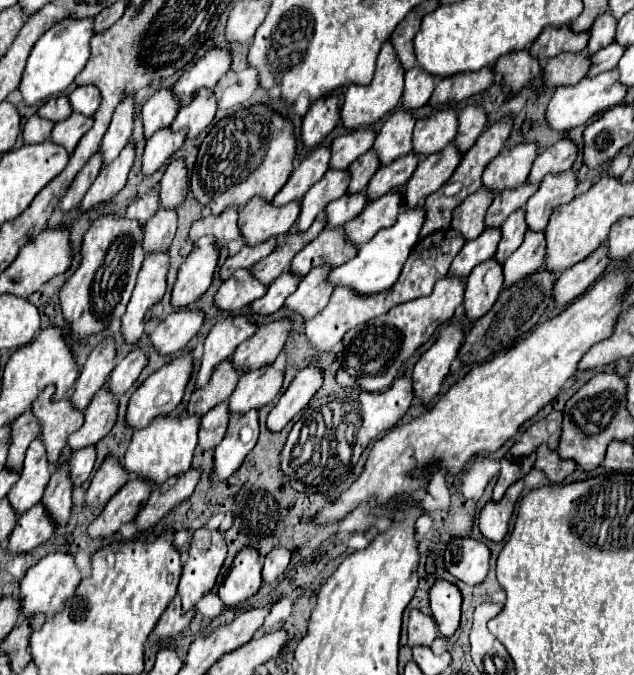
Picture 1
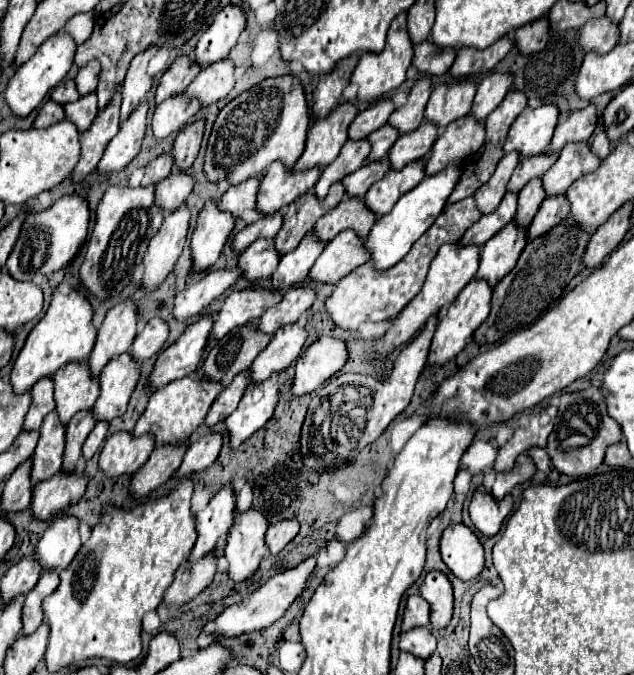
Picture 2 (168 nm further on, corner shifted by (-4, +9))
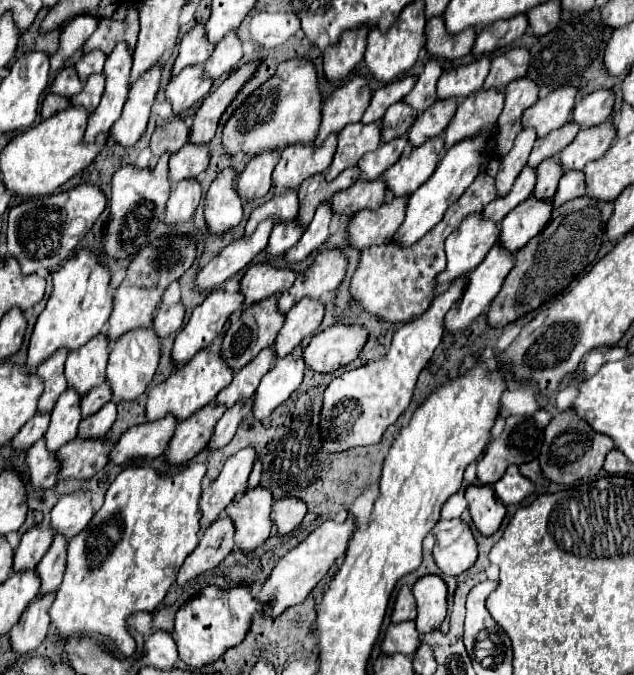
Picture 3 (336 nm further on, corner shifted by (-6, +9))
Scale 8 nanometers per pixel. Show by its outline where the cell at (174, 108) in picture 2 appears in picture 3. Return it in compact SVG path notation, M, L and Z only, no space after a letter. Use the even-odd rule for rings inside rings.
M204 65L184 67L166 85L166 97L172 101L174 115L180 115L182 111L190 109L196 101L210 93L214 79L206 79L206 75L202 75L202 67Z

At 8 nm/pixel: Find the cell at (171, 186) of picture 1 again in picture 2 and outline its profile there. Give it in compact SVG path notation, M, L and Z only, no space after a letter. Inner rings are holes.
M196 121L192 125L186 125L176 141L174 141L174 149L172 149L172 157L174 157L174 167L178 171L188 171L198 155L200 149L200 141L204 135L204 121Z

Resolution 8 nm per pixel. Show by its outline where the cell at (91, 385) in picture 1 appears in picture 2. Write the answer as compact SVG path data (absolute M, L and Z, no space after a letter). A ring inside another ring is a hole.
M132 301L116 303L108 311L104 323L98 329L96 345L88 359L88 367L94 377L98 377L98 373L108 365L108 361L130 351L130 345L136 337L136 323L138 315Z

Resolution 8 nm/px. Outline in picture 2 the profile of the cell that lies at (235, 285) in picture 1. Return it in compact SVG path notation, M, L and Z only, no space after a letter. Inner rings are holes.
M258 239L244 251L244 255L240 255L238 269L242 271L242 277L254 285L258 281L270 279L278 267L278 261L278 251L274 249L272 241Z

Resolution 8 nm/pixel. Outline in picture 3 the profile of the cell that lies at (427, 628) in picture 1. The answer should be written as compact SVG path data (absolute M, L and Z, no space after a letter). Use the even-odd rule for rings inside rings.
M402 585L396 593L396 601L394 601L394 609L392 609L392 621L400 623L400 621L408 621L408 619L416 619L416 599L414 599L410 587Z

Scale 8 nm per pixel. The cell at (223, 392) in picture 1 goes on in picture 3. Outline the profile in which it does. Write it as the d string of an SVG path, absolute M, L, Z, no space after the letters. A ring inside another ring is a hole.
M272 295L272 299L262 299L262 303L254 303L254 307L246 307L240 311L240 315L230 323L224 343L222 343L222 357L224 361L236 371L250 363L264 347L272 345L278 331L284 325L284 315L278 311L278 295Z

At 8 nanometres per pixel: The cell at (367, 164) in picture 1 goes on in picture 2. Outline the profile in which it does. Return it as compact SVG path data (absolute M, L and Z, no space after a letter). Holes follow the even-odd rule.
M384 125L384 127L376 129L374 133L370 133L370 135L368 135L368 141L370 141L370 145L372 145L372 151L370 151L370 155L368 155L368 161L372 163L372 161L384 159L396 139L398 139L398 133L396 133L396 129L390 127L390 125Z

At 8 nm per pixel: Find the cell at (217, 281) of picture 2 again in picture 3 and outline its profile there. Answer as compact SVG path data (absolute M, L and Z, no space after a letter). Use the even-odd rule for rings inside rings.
M274 219L262 221L256 231L250 237L240 237L234 239L230 245L226 245L212 261L200 269L196 275L196 285L200 291L210 291L220 287L226 279L236 275L240 269L244 269L252 259L266 249L270 231L274 227Z

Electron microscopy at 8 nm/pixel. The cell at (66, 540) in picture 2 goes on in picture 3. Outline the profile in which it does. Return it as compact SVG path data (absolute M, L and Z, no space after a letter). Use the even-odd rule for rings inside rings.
M74 491L60 497L60 501L54 505L50 525L66 539L72 539L90 523L92 515L94 509L90 501L90 491Z

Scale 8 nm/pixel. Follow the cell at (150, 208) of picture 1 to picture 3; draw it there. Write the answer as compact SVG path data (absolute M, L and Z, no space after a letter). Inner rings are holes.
M176 117L170 123L156 127L156 131L152 133L152 139L150 139L150 147L152 147L150 167L154 167L158 163L162 153L166 153L166 151L176 153L180 147L184 147L188 143L188 133L190 133L190 127L184 121L184 117Z

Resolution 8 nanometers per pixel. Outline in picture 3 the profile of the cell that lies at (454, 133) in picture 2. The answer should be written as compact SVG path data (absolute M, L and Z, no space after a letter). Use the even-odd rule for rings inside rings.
M480 89L474 95L468 95L466 99L462 99L458 103L458 111L454 119L450 121L444 133L446 149L466 139L468 135L470 137L478 135L484 127L490 127L492 123L496 123L502 107L504 107L504 89L502 91Z

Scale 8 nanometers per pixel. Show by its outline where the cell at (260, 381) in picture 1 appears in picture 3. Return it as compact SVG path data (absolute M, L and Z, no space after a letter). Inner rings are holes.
M302 299L296 307L286 313L284 327L280 329L274 347L276 355L288 355L296 345L300 345L312 331L316 331L324 319L324 303L320 299Z

